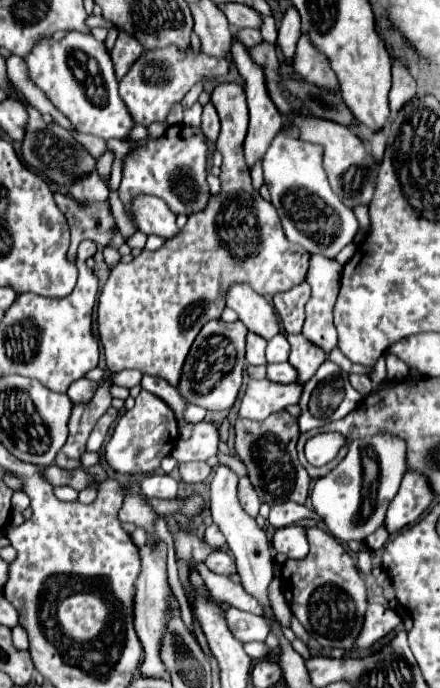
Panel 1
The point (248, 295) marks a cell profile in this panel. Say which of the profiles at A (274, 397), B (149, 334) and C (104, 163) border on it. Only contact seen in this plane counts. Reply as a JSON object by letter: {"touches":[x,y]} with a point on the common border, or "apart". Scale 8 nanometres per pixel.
{"A":"apart","B":{"touches":[249,285]},"C":"apart"}

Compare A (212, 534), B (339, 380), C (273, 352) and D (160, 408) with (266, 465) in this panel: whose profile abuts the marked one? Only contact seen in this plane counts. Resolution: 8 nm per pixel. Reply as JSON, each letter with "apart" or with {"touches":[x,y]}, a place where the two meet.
{"A":"apart","B":{"touches":[298,425]},"C":"apart","D":"apart"}

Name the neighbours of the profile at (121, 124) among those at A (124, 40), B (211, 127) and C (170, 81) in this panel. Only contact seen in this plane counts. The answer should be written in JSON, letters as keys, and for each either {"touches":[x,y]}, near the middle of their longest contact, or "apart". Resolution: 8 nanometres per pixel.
{"A":{"touches":[113,66]},"B":"apart","C":{"touches":[124,103]}}

